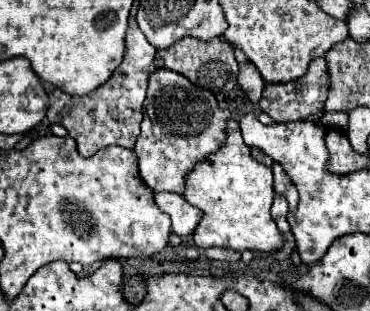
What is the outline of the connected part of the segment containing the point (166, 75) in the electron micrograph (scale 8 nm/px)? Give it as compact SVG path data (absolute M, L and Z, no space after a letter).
M160 68L150 74L148 96L144 100L142 132L134 146L142 180L156 194L164 190L184 194L188 172L222 148L228 120L230 110L222 110L212 92L194 86L188 78L172 70Z

